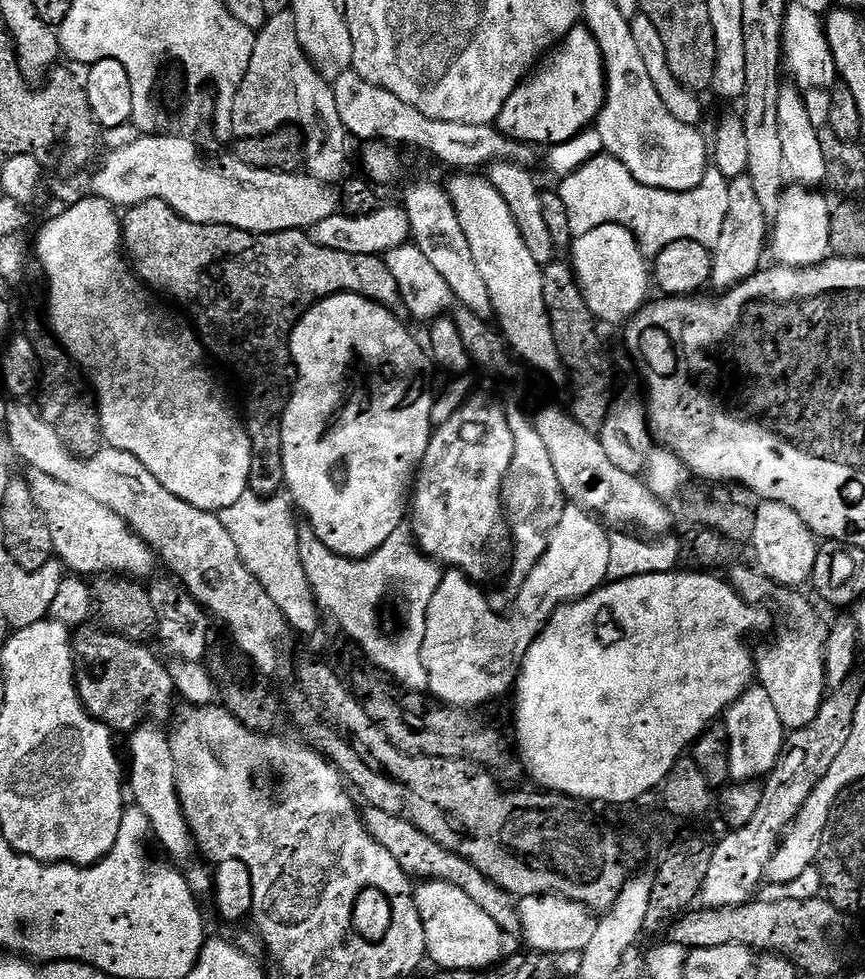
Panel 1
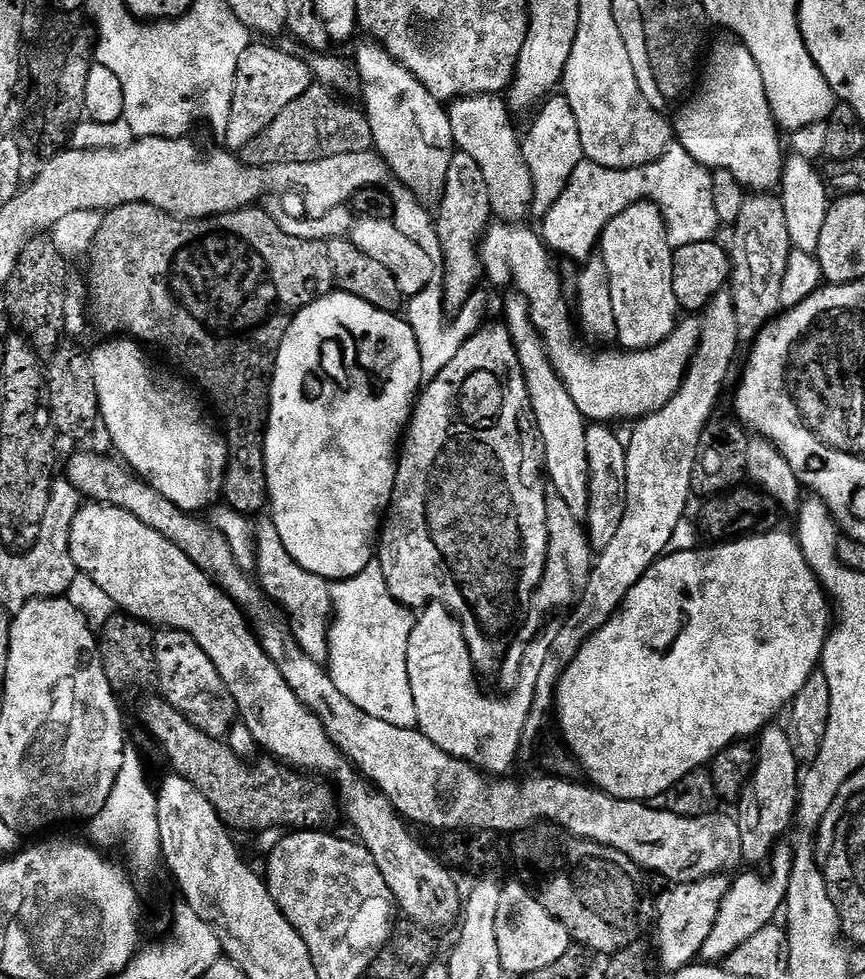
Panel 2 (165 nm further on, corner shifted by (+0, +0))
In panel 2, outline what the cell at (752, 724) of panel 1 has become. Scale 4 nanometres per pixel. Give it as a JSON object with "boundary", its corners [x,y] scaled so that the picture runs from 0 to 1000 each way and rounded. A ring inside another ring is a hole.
{"boundary":[[[889,742],[877,749],[874,785],[849,826],[851,843],[858,852],[859,882],[865,885],[882,884],[897,869],[898,862],[908,857],[911,845],[917,845],[920,823],[925,820],[927,784],[914,765],[908,745],[897,743]]]}

